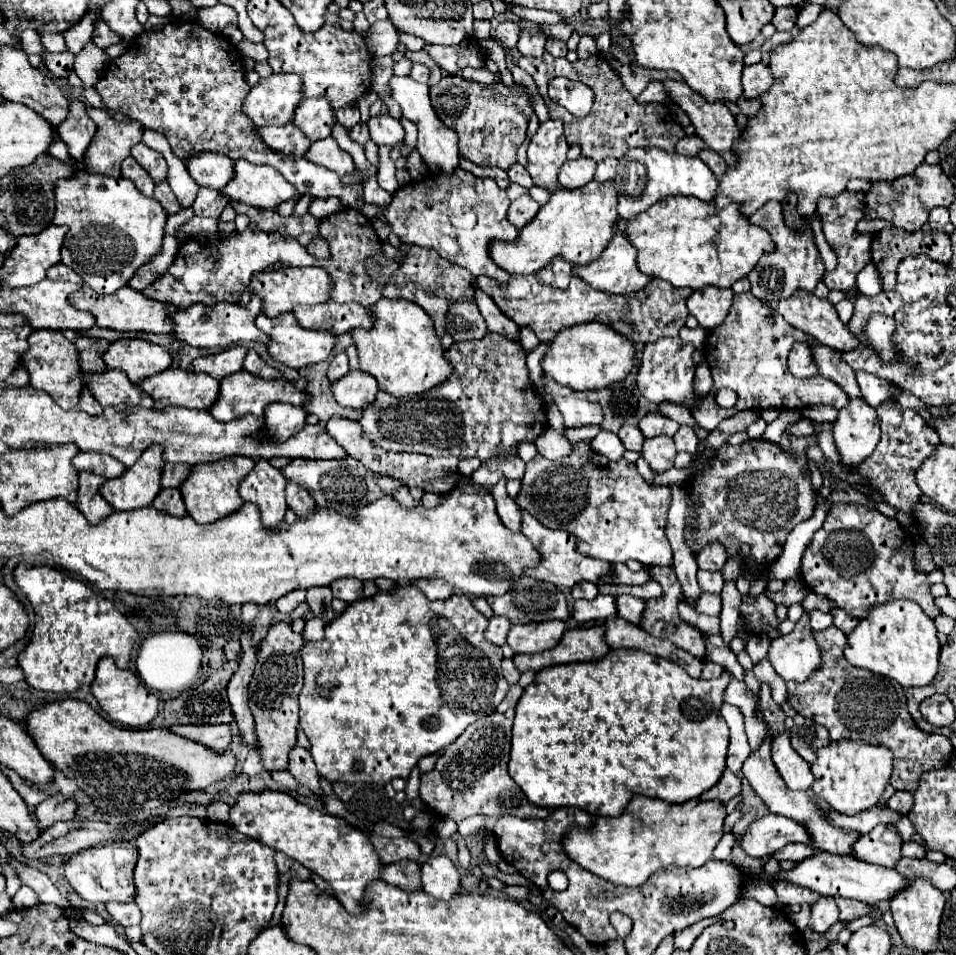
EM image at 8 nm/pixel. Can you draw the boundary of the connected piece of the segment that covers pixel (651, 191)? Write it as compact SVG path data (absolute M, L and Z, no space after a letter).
M631 149L625 157L619 159L617 175L615 175L615 189L619 193L619 215L629 221L635 219L639 213L649 209L659 199L667 195L691 195L699 197L701 201L713 201L717 191L717 179L711 169L699 157L685 157L685 155L671 155L661 149Z

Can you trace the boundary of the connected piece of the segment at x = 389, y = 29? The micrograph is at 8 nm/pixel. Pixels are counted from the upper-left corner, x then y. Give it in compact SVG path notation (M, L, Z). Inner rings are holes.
M389 19L372 24L365 39L373 57L391 55L393 51L397 51L397 43L399 43L397 31Z

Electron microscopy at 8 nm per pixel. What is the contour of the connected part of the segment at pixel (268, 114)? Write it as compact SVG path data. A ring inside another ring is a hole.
M271 75L259 79L257 89L245 99L245 113L257 127L285 125L293 121L295 109L303 99L303 81L299 75Z

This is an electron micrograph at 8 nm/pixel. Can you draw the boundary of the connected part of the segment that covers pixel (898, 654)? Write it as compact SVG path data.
M893 601L889 605L877 605L869 617L849 633L849 645L845 647L845 659L861 669L869 669L877 675L897 679L907 687L925 687L933 681L939 663L939 641L933 619L925 615L915 601Z

